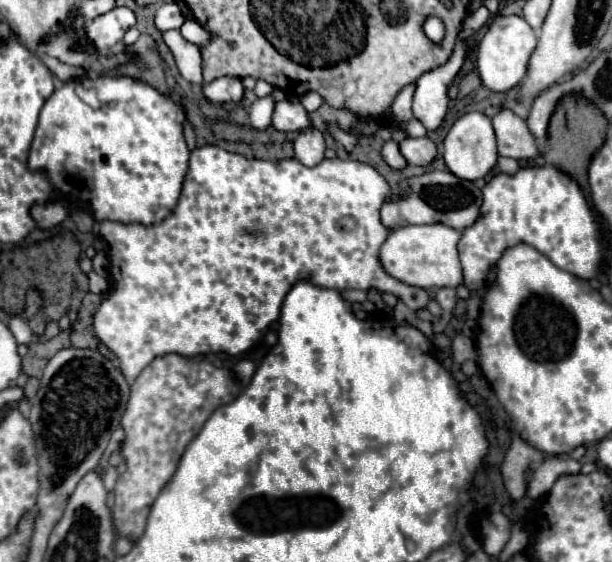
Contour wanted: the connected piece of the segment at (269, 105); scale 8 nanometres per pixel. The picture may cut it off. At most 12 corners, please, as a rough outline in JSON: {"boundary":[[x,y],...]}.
{"boundary":[[273,96],[257,98],[249,110],[251,126],[265,130],[271,124]]}

